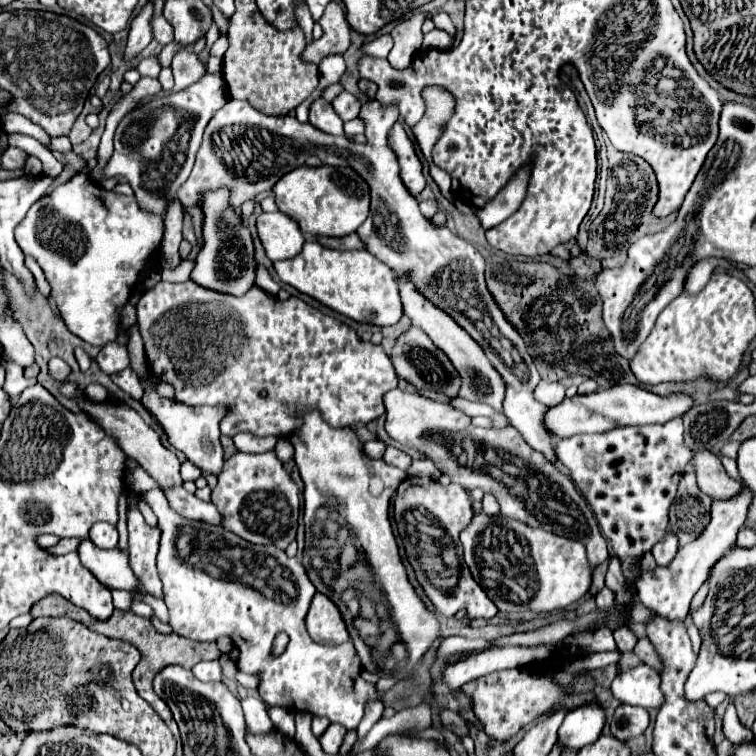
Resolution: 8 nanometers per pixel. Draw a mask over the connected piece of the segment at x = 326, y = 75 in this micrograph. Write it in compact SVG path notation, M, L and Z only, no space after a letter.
M333 53L333 55L327 55L321 59L319 63L319 89L317 93L311 95L311 99L319 99L321 97L321 91L333 83L337 83L341 79L341 75L345 73L345 61L343 61L343 55L339 53Z

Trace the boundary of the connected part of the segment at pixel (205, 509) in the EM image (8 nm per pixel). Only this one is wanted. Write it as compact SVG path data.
M183 487L167 491L167 499L169 499L169 505L185 519L201 521L207 525L221 525L223 521L223 515L217 511L213 503L205 503L197 499L195 495L187 493Z

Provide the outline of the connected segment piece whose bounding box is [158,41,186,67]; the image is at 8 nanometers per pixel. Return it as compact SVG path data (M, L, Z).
M175 41L166 45L158 55L158 60L161 67L170 67L174 55L183 49L186 49L186 47L181 46Z

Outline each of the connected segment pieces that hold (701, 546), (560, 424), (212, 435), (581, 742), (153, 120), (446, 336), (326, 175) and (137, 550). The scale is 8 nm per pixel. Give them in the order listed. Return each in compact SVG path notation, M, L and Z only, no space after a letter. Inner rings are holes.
M721 457L721 462L725 471L727 471L727 475L733 477L737 483L741 483L741 491L733 499L723 499L723 501L715 499L713 505L711 505L711 521L705 527L705 531L695 541L679 547L675 559L669 565L657 567L653 571L643 571L639 581L637 581L637 597L639 597L639 601L647 609L655 611L657 615L661 615L661 617L665 617L669 621L683 621L687 617L691 599L699 591L699 587L705 583L705 579L709 577L709 569L735 543L735 535L737 535L739 527L747 521L747 509L751 505L753 493L739 479L735 459Z
M613 385L609 389L597 389L595 393L565 397L559 405L545 411L545 427L555 439L579 435L579 433L601 433L621 425L649 425L649 423L667 423L669 419L685 415L693 407L695 399L689 393L673 393L667 397L645 391L637 385Z
M145 391L143 395L143 405L145 409L149 409L157 421L161 423L161 427L165 429L169 443L173 447L177 447L179 451L185 453L185 457L197 465L205 475L219 475L223 469L223 461L225 461L225 453L219 441L219 423L221 419L227 415L227 407L225 405L213 405L213 407L185 407L177 401L171 399L163 399L157 397L155 391Z
M597 703L577 707L569 711L557 731L557 743L573 749L581 749L599 739L601 729L605 725L605 715Z
M207 71L187 89L151 101L131 117L121 119L115 133L115 151L101 167L101 177L125 177L141 207L149 207L149 211L163 215L165 207L175 199L177 189L187 181L193 169L205 125L227 101L229 95L221 73Z
M403 273L397 277L397 285L399 285L399 295L403 301L403 313L411 319L411 323L419 329L423 329L427 333L427 337L441 347L441 351L449 357L449 361L453 363L455 371L461 377L461 389L457 397L469 399L469 401L477 401L477 403L487 403L493 409L501 411L501 399L505 393L505 385L501 383L501 377L497 375L497 371L493 371L493 365L485 359L485 353L481 351L481 347L467 335L467 331L463 327L459 327L443 309L439 309L435 303L431 303L425 295L421 295L411 279L409 273Z
M297 167L277 181L273 187L279 211L295 219L303 233L313 237L343 237L353 231L369 215L369 187L351 167Z
M129 509L129 565L141 585L141 589L157 599L163 599L163 583L155 565L159 549L159 529L149 527L139 509Z

